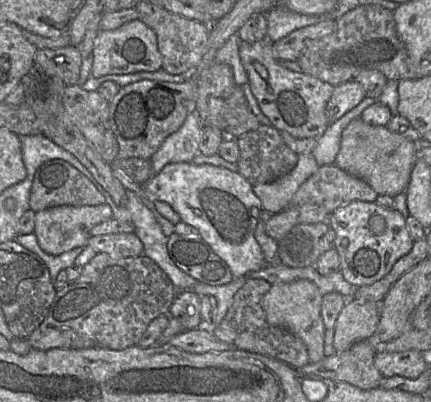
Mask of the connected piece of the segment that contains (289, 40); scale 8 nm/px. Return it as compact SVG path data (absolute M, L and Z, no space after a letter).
M326 20L293 31L272 44L273 55L277 59L297 61L307 43L333 33L336 20Z

